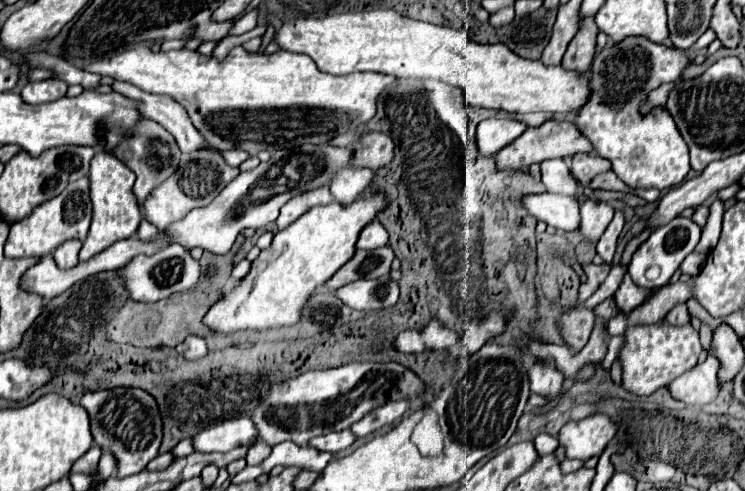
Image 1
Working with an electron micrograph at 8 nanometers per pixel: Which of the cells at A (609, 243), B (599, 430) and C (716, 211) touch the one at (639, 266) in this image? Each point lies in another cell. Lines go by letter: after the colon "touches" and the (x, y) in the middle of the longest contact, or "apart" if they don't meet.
A: apart
B: apart
C: touches (699, 239)

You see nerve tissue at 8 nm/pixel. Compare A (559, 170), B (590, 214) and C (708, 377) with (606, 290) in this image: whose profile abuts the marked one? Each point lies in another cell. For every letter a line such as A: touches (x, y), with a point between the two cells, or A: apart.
A: apart
B: apart
C: apart

